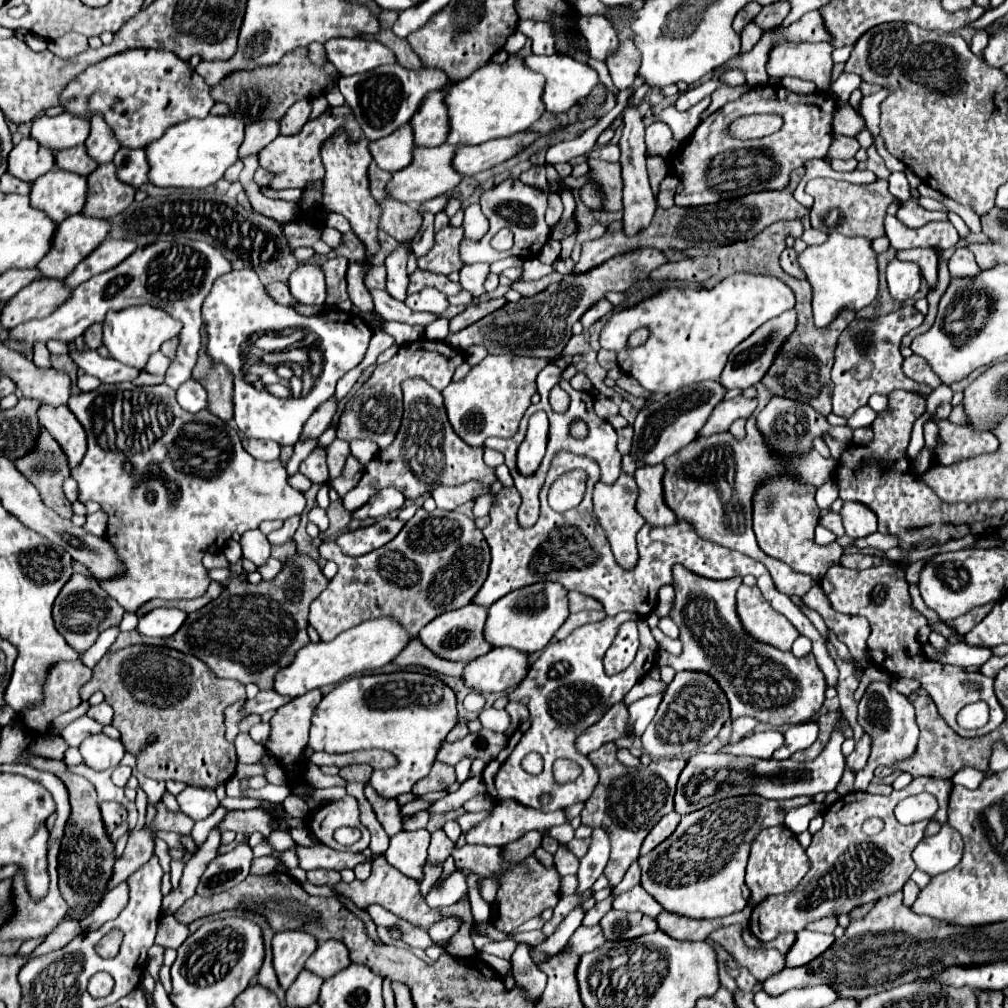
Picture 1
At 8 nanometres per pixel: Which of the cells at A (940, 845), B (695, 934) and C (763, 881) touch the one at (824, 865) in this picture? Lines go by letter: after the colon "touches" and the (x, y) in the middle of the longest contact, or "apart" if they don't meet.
A: touches (912, 857)
B: touches (749, 917)
C: touches (774, 894)

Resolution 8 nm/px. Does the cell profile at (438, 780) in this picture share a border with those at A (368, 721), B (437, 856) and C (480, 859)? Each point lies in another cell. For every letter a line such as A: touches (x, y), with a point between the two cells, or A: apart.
A: touches (425, 776)
B: apart
C: apart

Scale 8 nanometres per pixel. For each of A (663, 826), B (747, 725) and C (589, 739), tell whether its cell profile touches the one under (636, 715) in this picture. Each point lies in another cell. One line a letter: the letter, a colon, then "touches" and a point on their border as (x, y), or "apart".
A: apart
B: apart
C: touches (628, 719)

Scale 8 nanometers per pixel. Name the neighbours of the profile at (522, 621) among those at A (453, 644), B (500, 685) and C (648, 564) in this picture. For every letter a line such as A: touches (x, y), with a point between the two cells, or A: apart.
A: touches (484, 629)
B: touches (513, 647)
C: touches (531, 584)

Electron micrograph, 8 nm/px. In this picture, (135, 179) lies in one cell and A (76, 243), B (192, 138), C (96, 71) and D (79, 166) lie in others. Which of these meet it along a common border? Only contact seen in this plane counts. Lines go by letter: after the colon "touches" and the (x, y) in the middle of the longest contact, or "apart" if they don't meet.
A: apart
B: touches (147, 164)
C: touches (133, 148)
D: apart

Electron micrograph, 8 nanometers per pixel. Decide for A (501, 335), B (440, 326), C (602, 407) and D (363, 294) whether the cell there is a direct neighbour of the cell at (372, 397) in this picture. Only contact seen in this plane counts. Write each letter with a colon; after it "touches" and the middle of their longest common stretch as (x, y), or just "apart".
A: touches (452, 346)
B: touches (433, 339)
C: apart
D: apart

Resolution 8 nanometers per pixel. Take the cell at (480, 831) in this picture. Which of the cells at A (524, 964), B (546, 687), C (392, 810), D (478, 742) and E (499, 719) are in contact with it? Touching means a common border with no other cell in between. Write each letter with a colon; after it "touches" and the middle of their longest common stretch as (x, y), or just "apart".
A: apart
B: touches (529, 806)
C: apart
D: apart
E: apart

